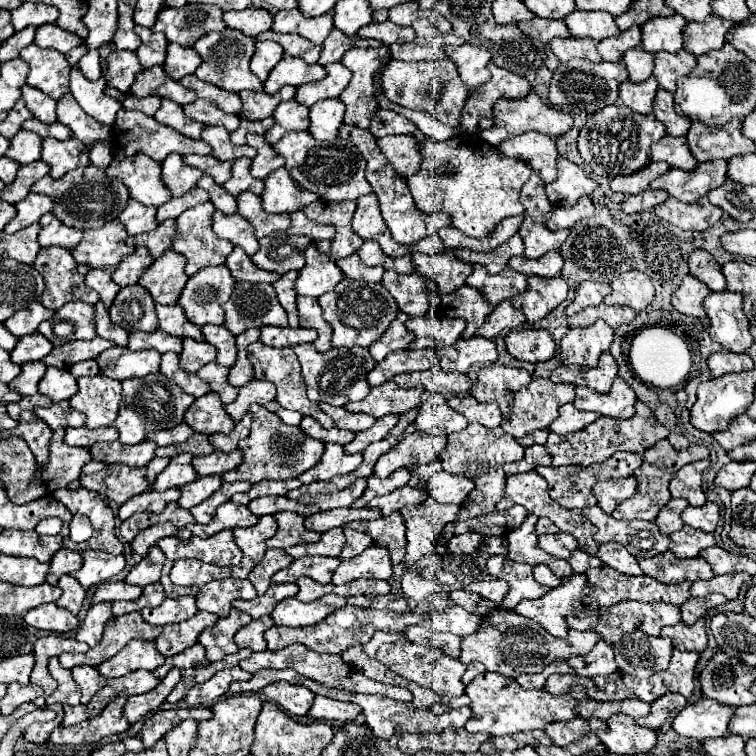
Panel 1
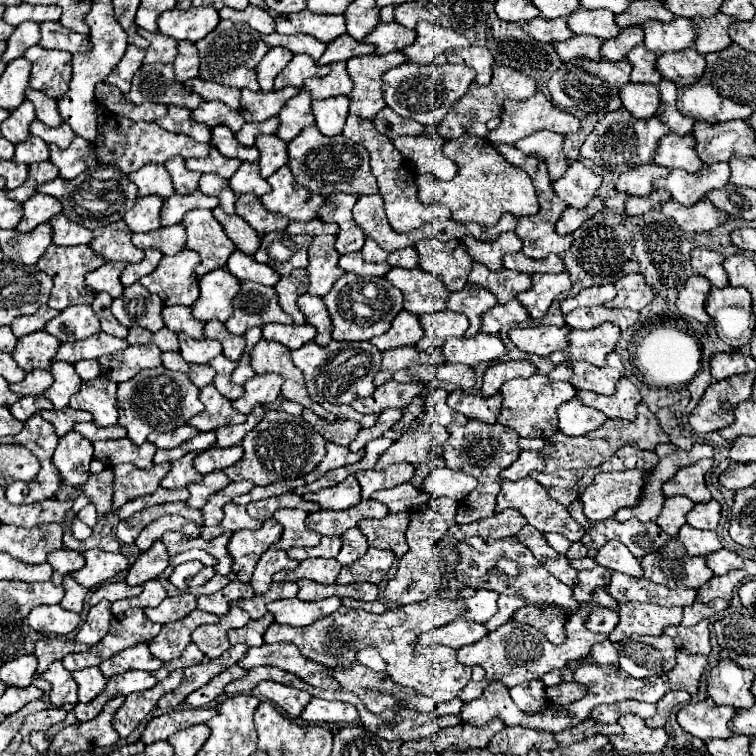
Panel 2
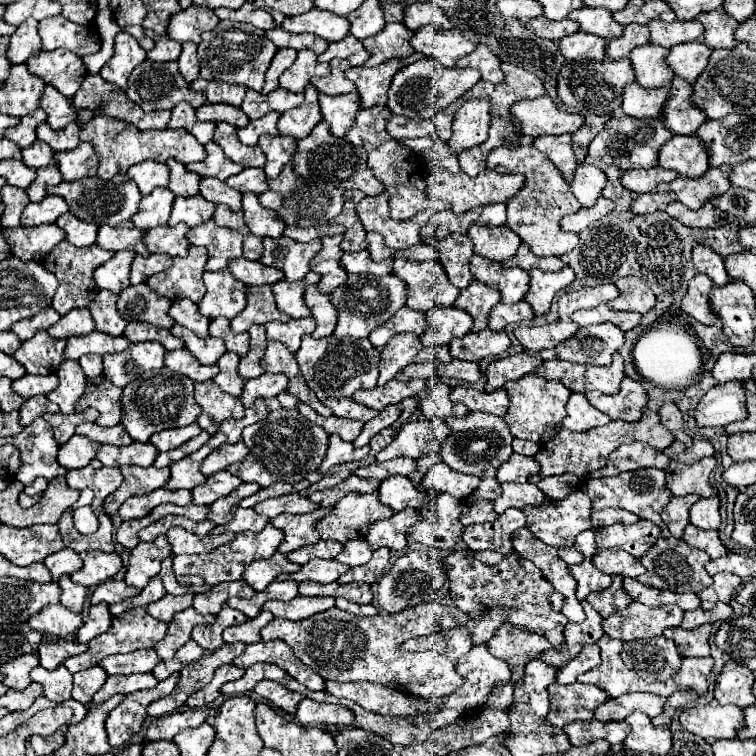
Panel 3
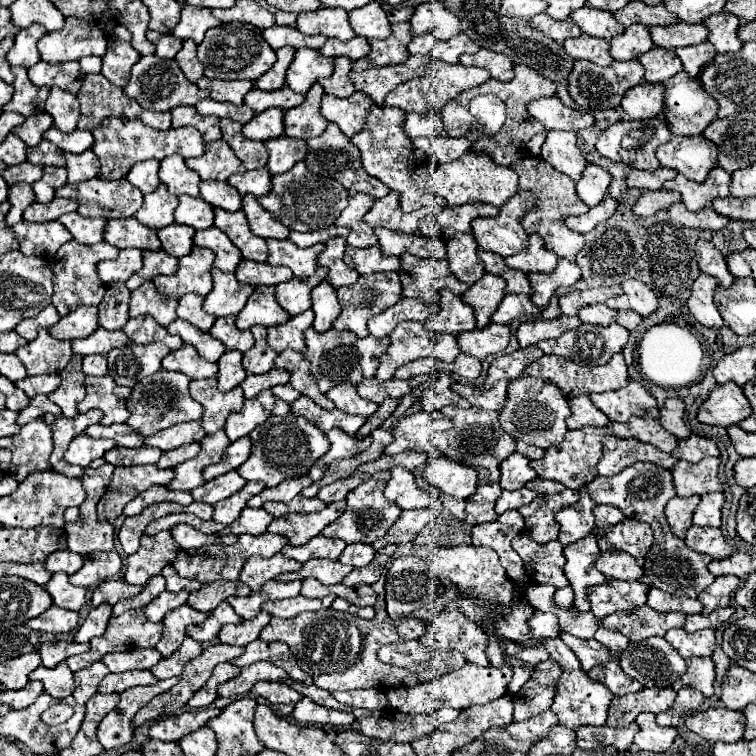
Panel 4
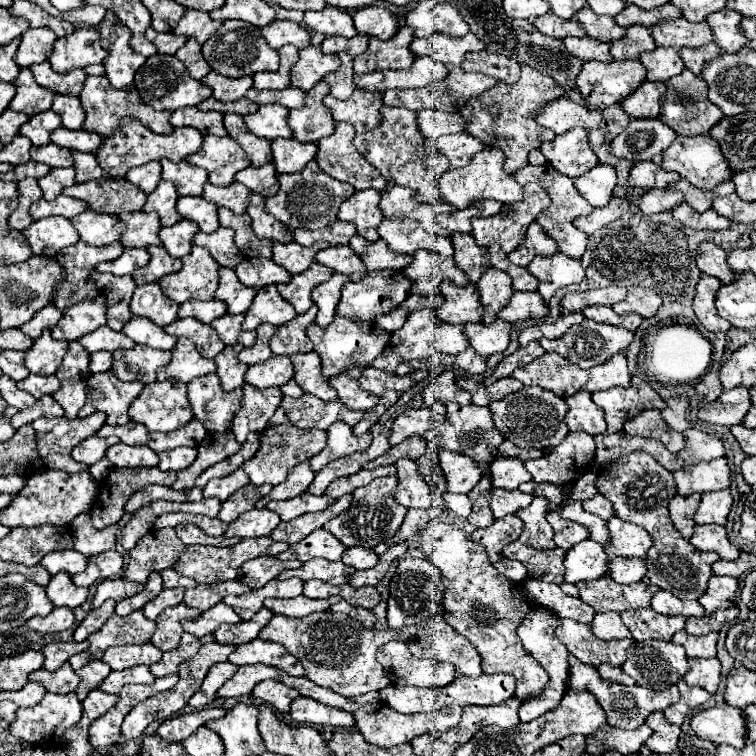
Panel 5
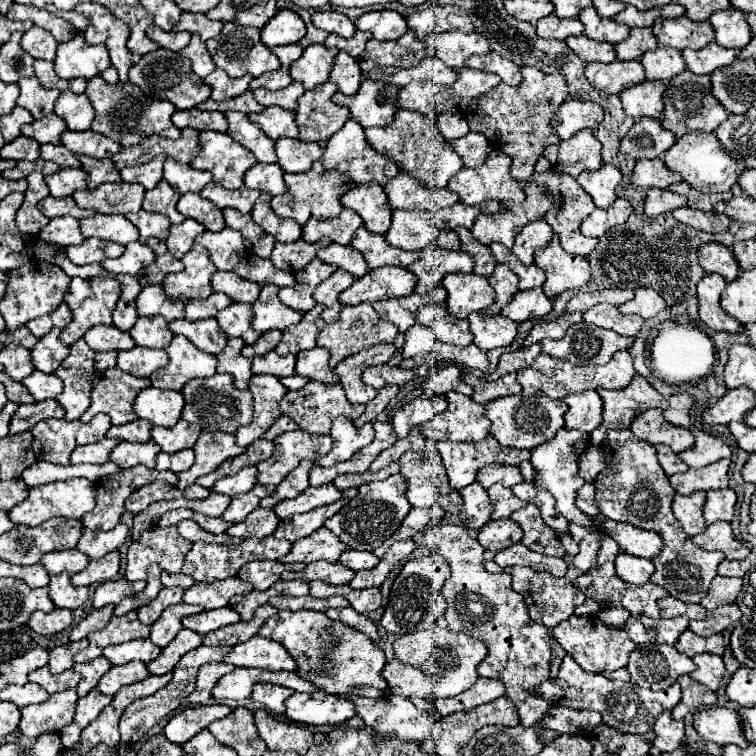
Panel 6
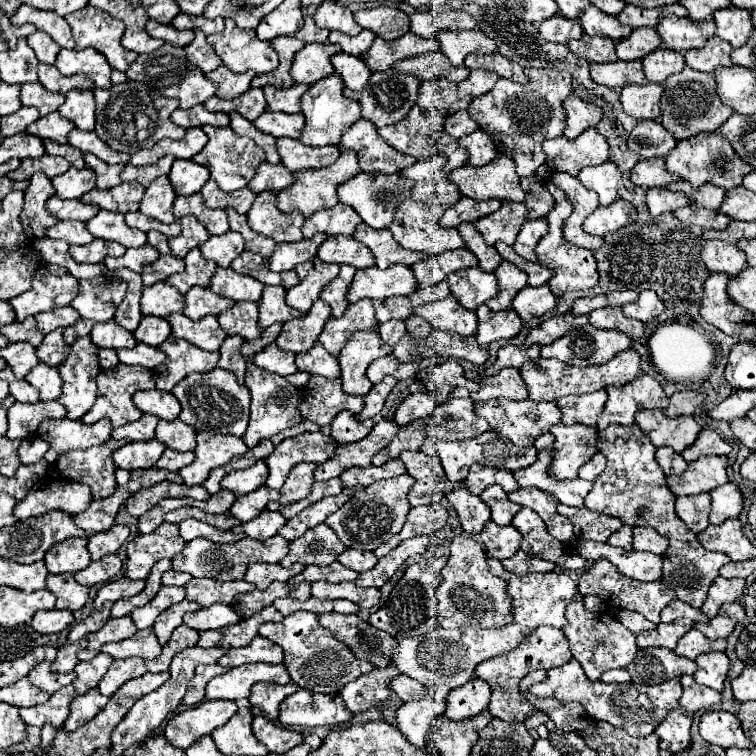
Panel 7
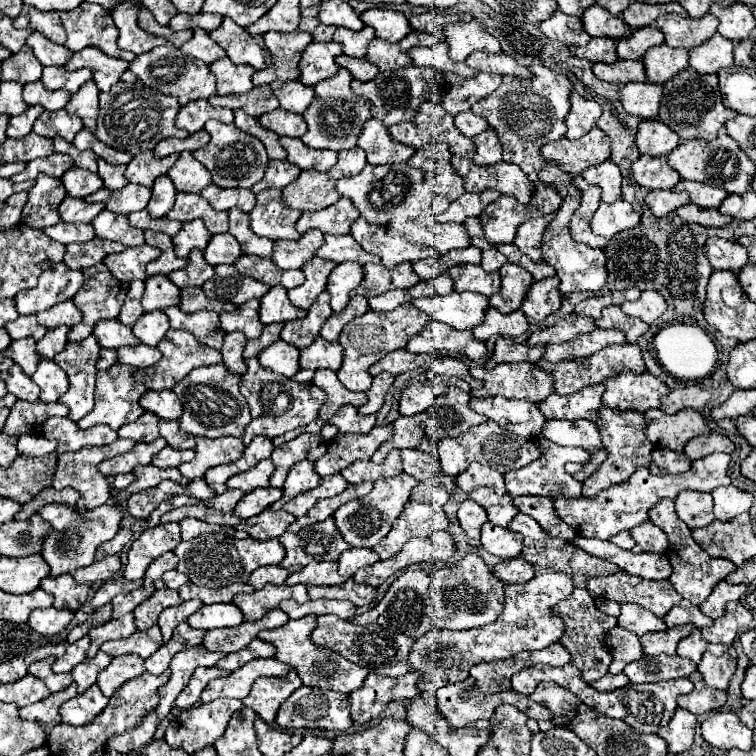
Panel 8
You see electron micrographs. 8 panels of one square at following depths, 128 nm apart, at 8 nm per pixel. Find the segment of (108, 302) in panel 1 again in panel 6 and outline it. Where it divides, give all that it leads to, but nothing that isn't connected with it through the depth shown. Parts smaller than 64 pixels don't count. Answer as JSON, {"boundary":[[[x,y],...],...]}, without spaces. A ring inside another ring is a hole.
{"boundary":[[[130,242],[120,258],[108,258],[102,262],[102,268],[108,272],[122,272],[122,274],[138,274],[144,266],[152,264],[156,254],[148,244],[142,242]]]}

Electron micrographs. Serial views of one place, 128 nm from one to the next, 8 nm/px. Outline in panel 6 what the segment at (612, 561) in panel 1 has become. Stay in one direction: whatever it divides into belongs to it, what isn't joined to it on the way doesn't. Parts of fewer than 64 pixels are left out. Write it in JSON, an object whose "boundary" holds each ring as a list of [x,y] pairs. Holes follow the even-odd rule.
{"boundary":[[[618,552],[614,564],[616,564],[616,574],[630,584],[646,584],[650,580],[652,572],[656,570],[652,560],[632,556],[626,552]]]}

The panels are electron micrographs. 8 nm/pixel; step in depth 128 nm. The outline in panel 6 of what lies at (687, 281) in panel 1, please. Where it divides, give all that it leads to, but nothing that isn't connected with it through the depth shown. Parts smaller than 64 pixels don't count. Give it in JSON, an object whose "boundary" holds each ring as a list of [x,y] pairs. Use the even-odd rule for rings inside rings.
{"boundary":[[[706,274],[698,284],[698,310],[700,320],[712,328],[736,334],[740,332],[740,322],[724,316],[720,308],[720,292],[724,290],[726,280],[720,274]]]}

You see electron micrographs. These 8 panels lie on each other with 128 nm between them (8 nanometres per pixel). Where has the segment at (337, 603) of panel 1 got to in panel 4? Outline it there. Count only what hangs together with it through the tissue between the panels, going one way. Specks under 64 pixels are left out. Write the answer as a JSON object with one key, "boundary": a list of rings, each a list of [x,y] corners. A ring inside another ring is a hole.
{"boundary":[[[296,596],[296,598],[288,598],[288,600],[278,600],[278,602],[264,602],[262,610],[270,612],[272,616],[278,618],[296,618],[302,612],[308,610],[324,610],[330,608],[334,596],[326,596],[322,600],[310,600],[304,596]]]}

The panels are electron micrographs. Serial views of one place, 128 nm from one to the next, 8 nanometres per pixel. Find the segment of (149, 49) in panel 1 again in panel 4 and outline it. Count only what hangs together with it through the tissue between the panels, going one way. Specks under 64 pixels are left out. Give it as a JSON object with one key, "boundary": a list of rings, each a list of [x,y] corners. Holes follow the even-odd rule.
{"boundary":[[[164,34],[156,42],[156,54],[160,58],[174,58],[180,48],[182,48],[182,40],[176,38],[176,36],[172,36],[172,34]]]}

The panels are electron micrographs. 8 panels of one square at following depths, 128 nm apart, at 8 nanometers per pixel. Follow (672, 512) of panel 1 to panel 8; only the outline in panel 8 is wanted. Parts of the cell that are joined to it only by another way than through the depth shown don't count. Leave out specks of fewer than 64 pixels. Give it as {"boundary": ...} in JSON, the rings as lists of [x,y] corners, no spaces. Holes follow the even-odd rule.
{"boundary":[[[684,490],[676,500],[676,514],[678,518],[690,528],[704,528],[714,522],[712,514],[712,496],[700,494],[692,490]]]}

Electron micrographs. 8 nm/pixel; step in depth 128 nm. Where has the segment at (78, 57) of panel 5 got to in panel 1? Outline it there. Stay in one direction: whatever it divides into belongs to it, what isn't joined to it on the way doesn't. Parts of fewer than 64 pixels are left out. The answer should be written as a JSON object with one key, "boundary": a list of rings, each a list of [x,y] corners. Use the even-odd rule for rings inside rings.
{"boundary":[[[42,24],[36,30],[34,44],[40,46],[40,48],[54,48],[54,50],[66,54],[72,48],[80,46],[82,44],[82,38],[78,38],[76,34],[64,30],[60,26],[56,26],[56,24]]]}

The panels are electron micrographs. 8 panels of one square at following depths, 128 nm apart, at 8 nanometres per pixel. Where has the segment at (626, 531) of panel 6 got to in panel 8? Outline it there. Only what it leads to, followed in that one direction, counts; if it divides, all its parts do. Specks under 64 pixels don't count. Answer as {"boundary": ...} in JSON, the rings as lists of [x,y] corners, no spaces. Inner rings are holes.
{"boundary":[[[644,522],[644,524],[636,526],[636,528],[632,528],[630,534],[632,534],[632,538],[636,540],[636,544],[640,546],[642,552],[662,554],[668,548],[666,534],[658,526],[654,526],[652,522]]]}

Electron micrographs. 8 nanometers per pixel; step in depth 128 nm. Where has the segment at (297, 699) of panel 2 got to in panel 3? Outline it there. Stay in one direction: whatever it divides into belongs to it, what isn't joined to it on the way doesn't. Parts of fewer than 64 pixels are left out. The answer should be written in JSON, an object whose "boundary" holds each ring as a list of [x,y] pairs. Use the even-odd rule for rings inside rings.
{"boundary":[[[262,680],[254,686],[254,692],[262,698],[266,698],[270,704],[274,704],[276,708],[288,712],[288,714],[294,714],[296,712],[296,706],[298,702],[304,698],[302,694],[298,692],[292,692],[288,688],[284,688],[282,684],[278,682],[272,682],[272,680]]]}

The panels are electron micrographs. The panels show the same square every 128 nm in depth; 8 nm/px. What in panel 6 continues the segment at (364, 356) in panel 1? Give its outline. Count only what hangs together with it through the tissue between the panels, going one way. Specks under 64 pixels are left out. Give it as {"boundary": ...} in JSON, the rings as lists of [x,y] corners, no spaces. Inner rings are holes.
{"boundary":[[[356,304],[356,306],[344,306],[340,312],[340,318],[332,324],[318,320],[320,336],[318,336],[318,346],[328,348],[330,350],[330,364],[332,368],[344,360],[350,354],[356,354],[368,346],[374,346],[378,342],[392,342],[398,334],[398,328],[380,320],[380,316],[376,316],[376,310],[372,308],[372,304]]]}

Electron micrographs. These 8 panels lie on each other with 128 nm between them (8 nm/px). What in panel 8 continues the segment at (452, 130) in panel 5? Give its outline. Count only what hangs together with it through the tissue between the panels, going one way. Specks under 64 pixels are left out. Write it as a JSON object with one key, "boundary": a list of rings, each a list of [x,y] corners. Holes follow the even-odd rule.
{"boundary":[[[460,112],[460,114],[456,114],[454,116],[454,124],[456,124],[456,128],[464,134],[464,136],[468,136],[468,138],[474,138],[474,136],[478,136],[480,132],[484,132],[486,128],[488,128],[488,122],[484,120],[484,118],[480,118],[480,116],[476,116],[474,112]]]}

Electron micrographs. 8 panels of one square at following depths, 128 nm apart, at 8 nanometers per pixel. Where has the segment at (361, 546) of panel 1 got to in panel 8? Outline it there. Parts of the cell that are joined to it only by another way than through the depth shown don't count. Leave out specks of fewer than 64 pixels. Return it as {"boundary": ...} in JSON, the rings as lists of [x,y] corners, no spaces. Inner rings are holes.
{"boundary":[[[350,548],[350,550],[340,554],[338,570],[340,570],[340,576],[350,578],[350,576],[354,576],[356,570],[370,566],[374,562],[378,562],[378,556],[376,556],[374,550],[370,550],[370,548]]]}

